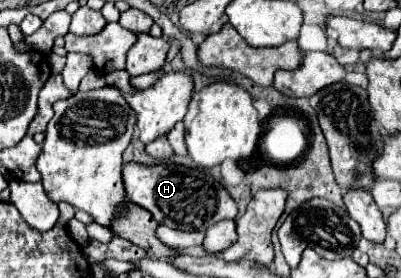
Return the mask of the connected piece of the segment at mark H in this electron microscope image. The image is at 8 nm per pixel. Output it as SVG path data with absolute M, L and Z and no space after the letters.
M130 161L122 165L122 173L128 201L150 211L160 225L180 231L206 231L210 225L238 215L238 205L230 193L202 169L190 169L184 165L178 165L176 169L174 163L140 165Z

